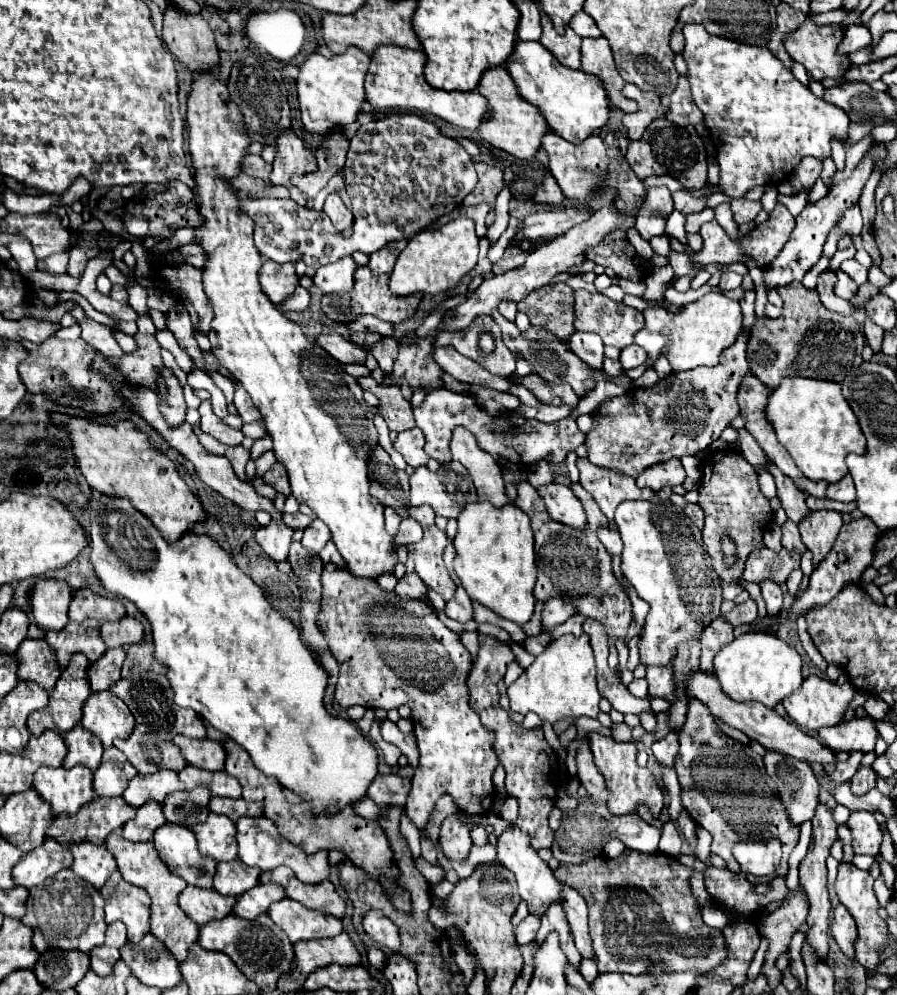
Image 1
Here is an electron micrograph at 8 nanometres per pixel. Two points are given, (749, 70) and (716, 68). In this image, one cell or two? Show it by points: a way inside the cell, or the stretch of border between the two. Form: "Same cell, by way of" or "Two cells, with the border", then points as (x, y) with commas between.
Same cell, by way of (717, 69)

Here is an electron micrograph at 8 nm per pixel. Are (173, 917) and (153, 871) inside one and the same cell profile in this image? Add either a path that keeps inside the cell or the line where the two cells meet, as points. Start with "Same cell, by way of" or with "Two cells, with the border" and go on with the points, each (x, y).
Same cell, by way of (164, 894)

